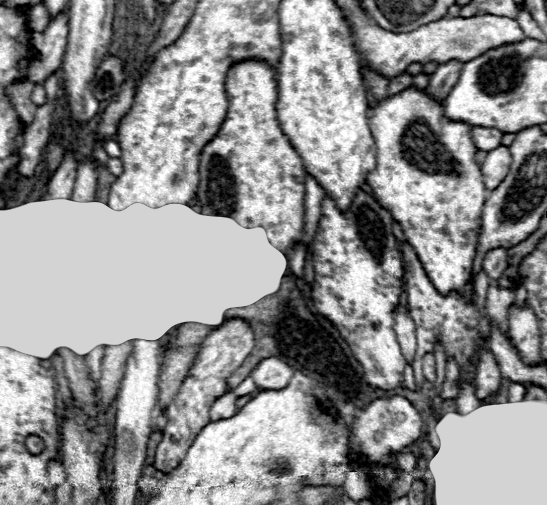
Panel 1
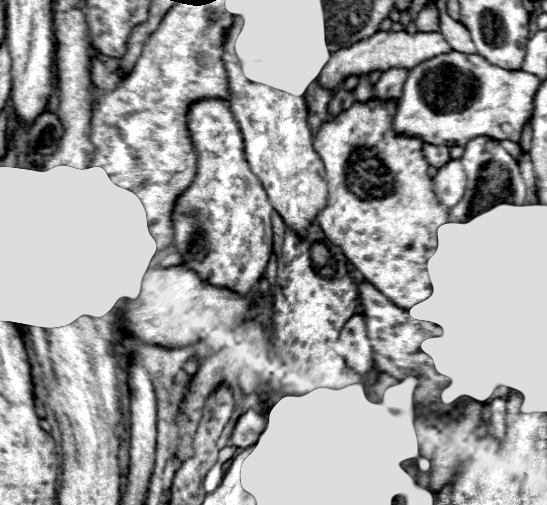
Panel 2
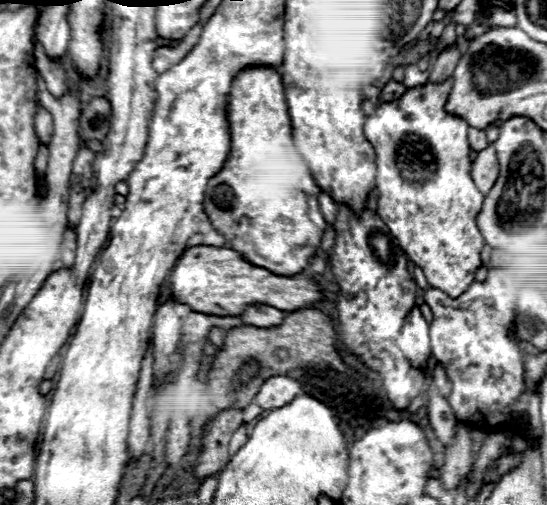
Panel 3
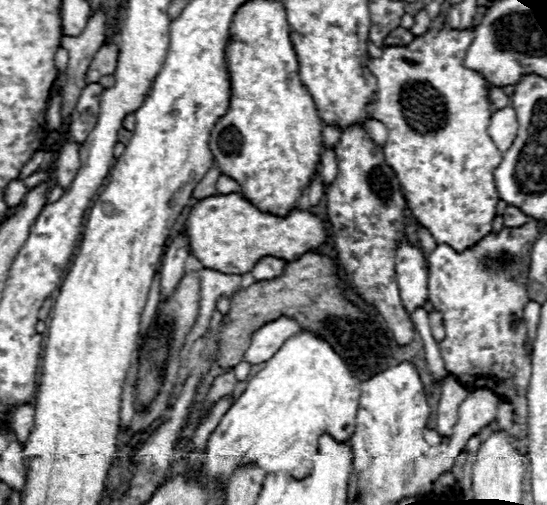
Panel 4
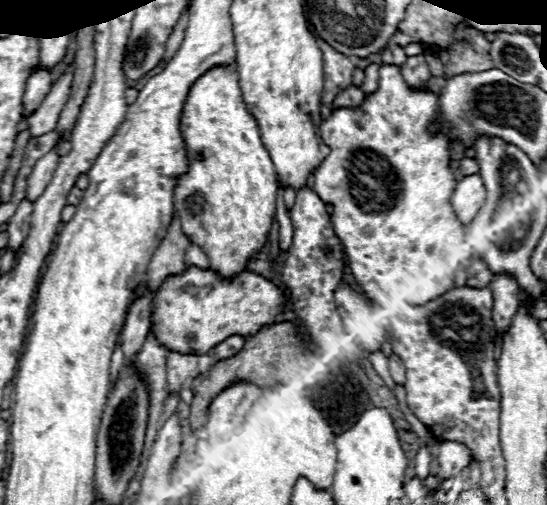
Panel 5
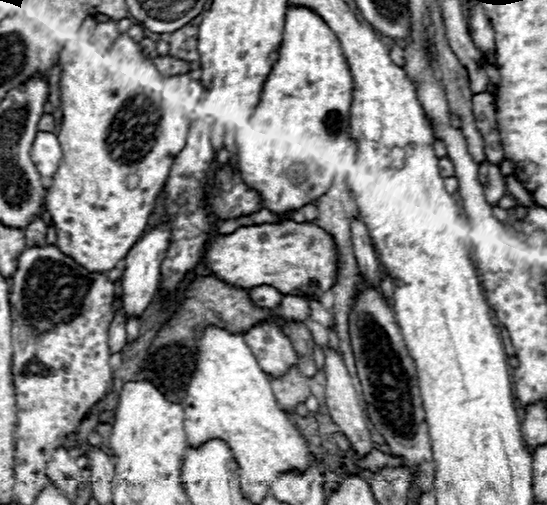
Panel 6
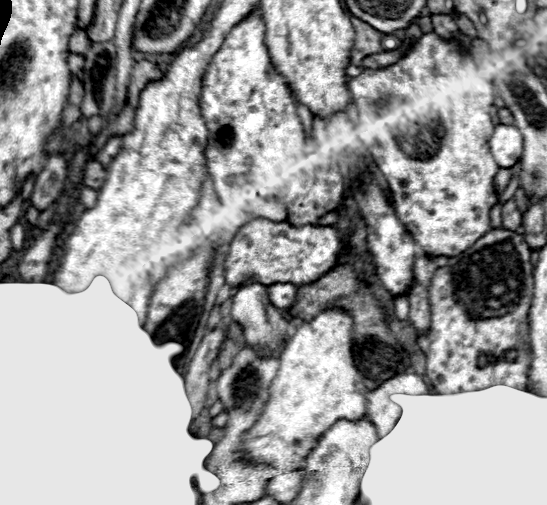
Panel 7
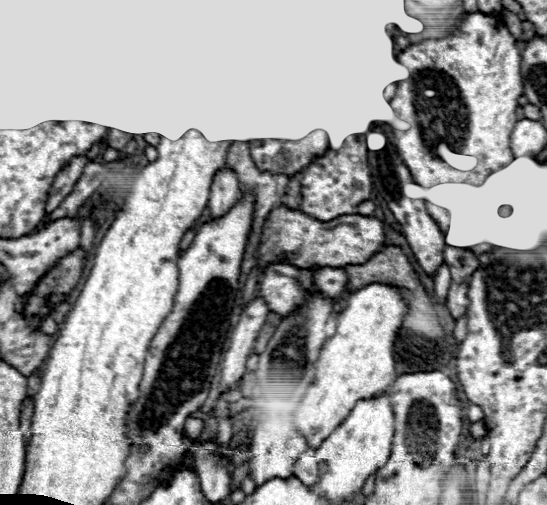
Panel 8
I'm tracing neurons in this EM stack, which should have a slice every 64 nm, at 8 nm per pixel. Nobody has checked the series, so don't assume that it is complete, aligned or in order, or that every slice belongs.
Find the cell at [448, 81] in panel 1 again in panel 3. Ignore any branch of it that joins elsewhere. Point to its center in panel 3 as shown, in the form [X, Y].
[445, 64]

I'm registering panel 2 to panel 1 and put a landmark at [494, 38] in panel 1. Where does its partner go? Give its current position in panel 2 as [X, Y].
[429, 52]

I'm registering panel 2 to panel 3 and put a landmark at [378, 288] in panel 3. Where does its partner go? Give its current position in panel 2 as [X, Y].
[313, 290]

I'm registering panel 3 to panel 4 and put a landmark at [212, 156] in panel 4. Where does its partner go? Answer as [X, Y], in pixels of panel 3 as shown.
[206, 210]

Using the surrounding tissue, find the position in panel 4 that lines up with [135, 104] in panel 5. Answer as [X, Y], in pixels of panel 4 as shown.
[178, 26]

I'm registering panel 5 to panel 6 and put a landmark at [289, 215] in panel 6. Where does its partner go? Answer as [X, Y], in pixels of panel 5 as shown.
[220, 261]

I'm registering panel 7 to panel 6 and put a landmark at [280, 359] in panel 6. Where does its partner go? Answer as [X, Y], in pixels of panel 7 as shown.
[255, 352]

